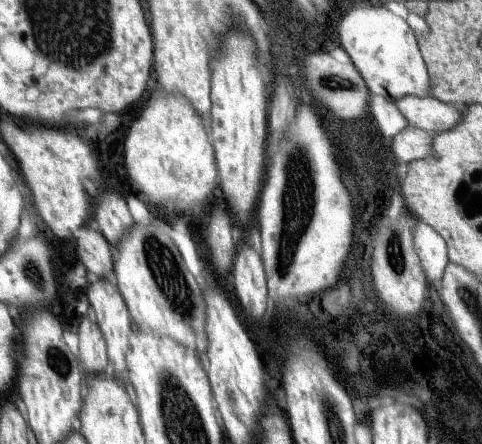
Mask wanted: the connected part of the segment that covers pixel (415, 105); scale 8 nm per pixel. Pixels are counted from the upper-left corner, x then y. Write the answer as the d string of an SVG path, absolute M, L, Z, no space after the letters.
M407 95L393 103L396 104L397 110L402 112L402 115L407 119L409 126L423 129L432 134L451 130L462 119L462 114L460 113L461 106L450 105L449 103L438 101L433 97Z

